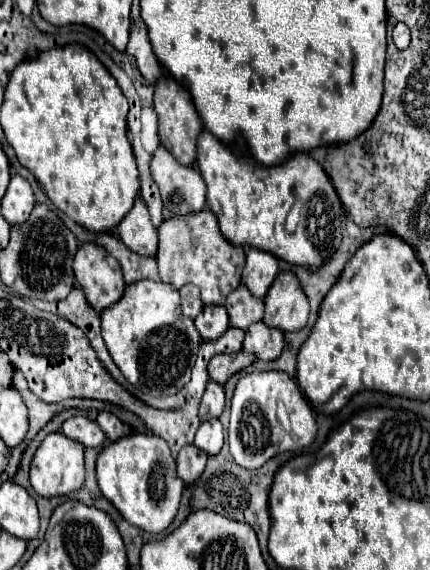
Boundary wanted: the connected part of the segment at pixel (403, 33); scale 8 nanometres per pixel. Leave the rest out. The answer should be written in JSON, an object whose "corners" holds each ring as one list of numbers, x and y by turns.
{"corners":[[398,22,396,28,394,28,394,44,400,50,408,48,408,44,410,44,410,28,406,24,402,24,402,22]]}

